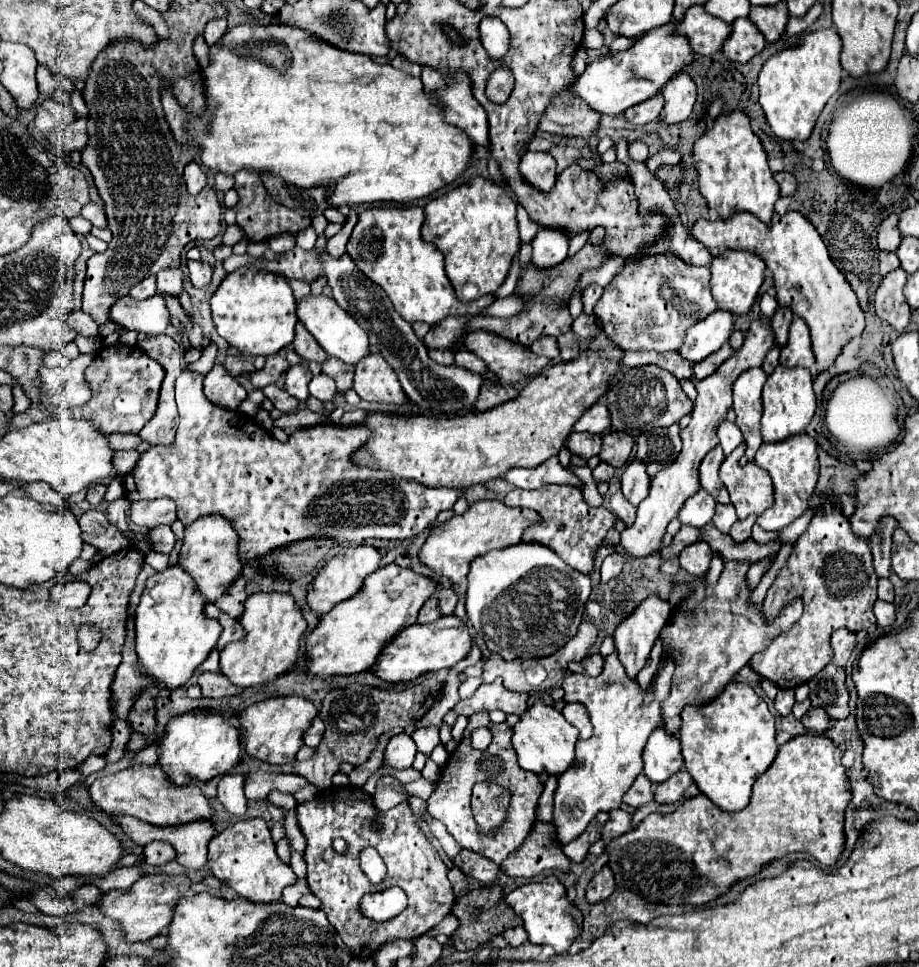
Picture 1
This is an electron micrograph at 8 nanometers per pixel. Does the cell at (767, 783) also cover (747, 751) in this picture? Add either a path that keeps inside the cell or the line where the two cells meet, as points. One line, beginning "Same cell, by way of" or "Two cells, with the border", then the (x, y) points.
Two cells, with the border (701, 793), (710, 798), (714, 804), (717, 804), (720, 810), (737, 812), (745, 808), (750, 801), (754, 782), (772, 764), (779, 747)

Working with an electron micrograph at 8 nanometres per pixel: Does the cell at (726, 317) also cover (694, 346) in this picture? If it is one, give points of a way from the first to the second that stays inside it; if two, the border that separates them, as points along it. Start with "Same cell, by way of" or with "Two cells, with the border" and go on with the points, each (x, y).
Same cell, by way of (706, 331)

